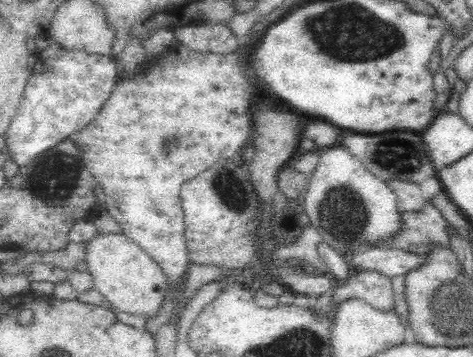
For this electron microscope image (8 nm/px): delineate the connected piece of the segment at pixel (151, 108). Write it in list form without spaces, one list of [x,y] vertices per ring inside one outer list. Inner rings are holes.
[[[175,45],[148,70],[148,74],[118,80],[96,118],[70,138],[78,147],[88,171],[106,193],[106,209],[122,227],[123,233],[160,265],[167,277],[168,288],[176,293],[181,293],[185,287],[190,262],[185,245],[180,186],[212,168],[220,158],[234,160],[238,154],[236,159],[239,159],[240,150],[250,144],[252,138],[249,110],[255,102],[254,90],[257,88],[248,82],[242,71],[238,54],[200,53],[184,45]]]

